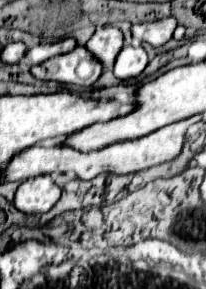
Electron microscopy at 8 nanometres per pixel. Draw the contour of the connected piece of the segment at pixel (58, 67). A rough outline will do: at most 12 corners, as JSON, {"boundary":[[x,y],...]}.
{"boundary":[[85,46],[33,66],[41,80],[93,86],[103,66]]}

